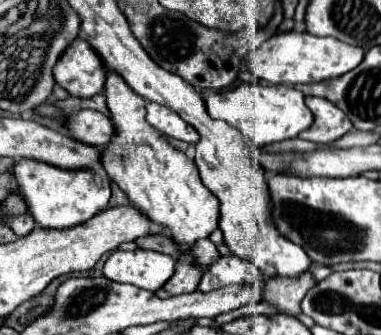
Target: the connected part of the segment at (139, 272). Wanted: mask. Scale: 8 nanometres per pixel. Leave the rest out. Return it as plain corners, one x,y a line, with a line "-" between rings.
115,250
105,266
103,276
111,278
113,282
133,284
143,290
159,290
175,270
175,260
171,256
149,252
149,250
135,250
135,252
121,252

